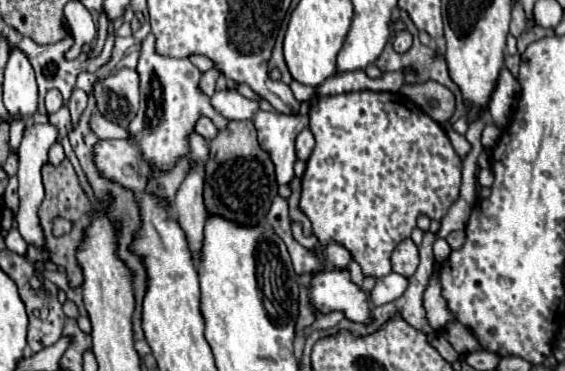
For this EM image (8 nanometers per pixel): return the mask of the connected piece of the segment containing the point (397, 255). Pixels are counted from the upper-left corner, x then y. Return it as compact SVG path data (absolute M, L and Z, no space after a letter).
M410 239L402 241L392 253L392 271L400 273L404 277L412 277L418 269L418 263L420 263L418 247Z

